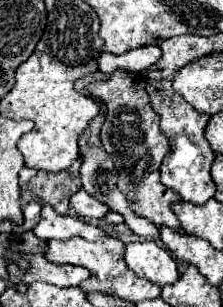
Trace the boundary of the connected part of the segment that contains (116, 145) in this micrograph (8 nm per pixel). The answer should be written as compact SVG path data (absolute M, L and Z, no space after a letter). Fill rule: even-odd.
M117 70L107 80L89 84L87 90L107 104L101 142L115 160L119 174L117 186L129 196L129 200L135 202L133 210L157 226L169 226L177 232L183 232L177 216L171 210L171 204L181 200L181 196L177 196L177 192L171 188L165 188L159 180L159 166L163 156L169 152L169 142L159 130L159 114L155 114L151 108L149 96L145 92L145 78L141 74Z

